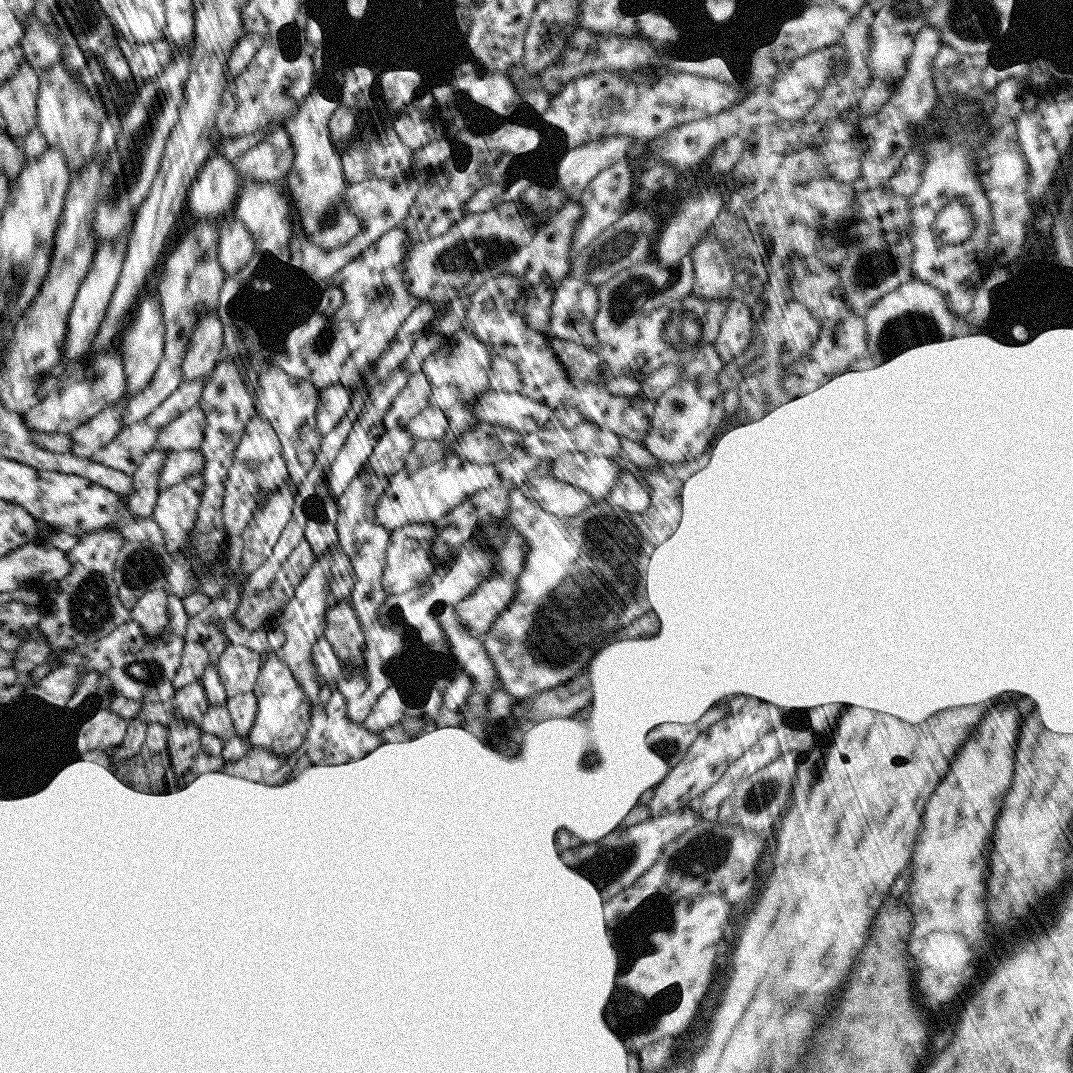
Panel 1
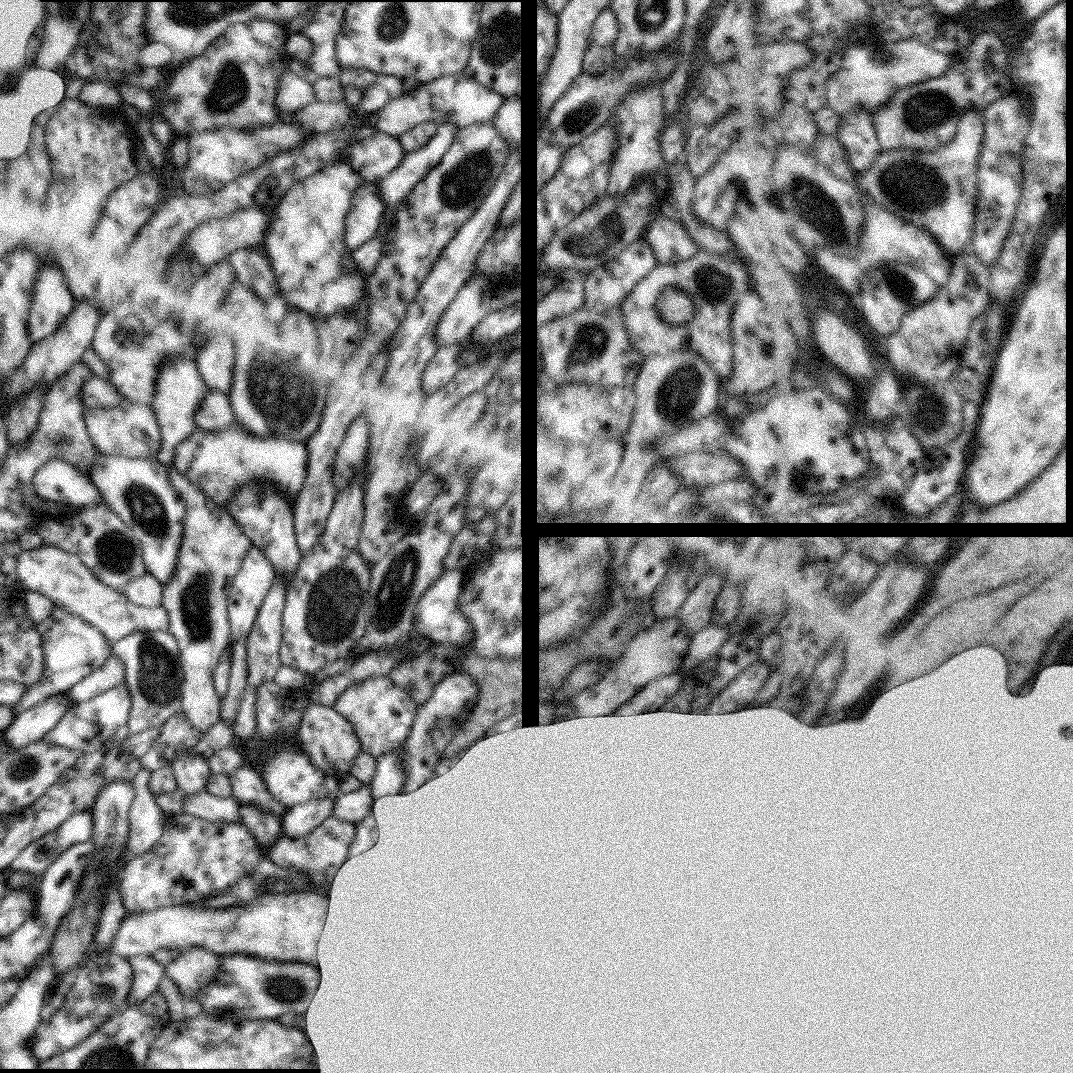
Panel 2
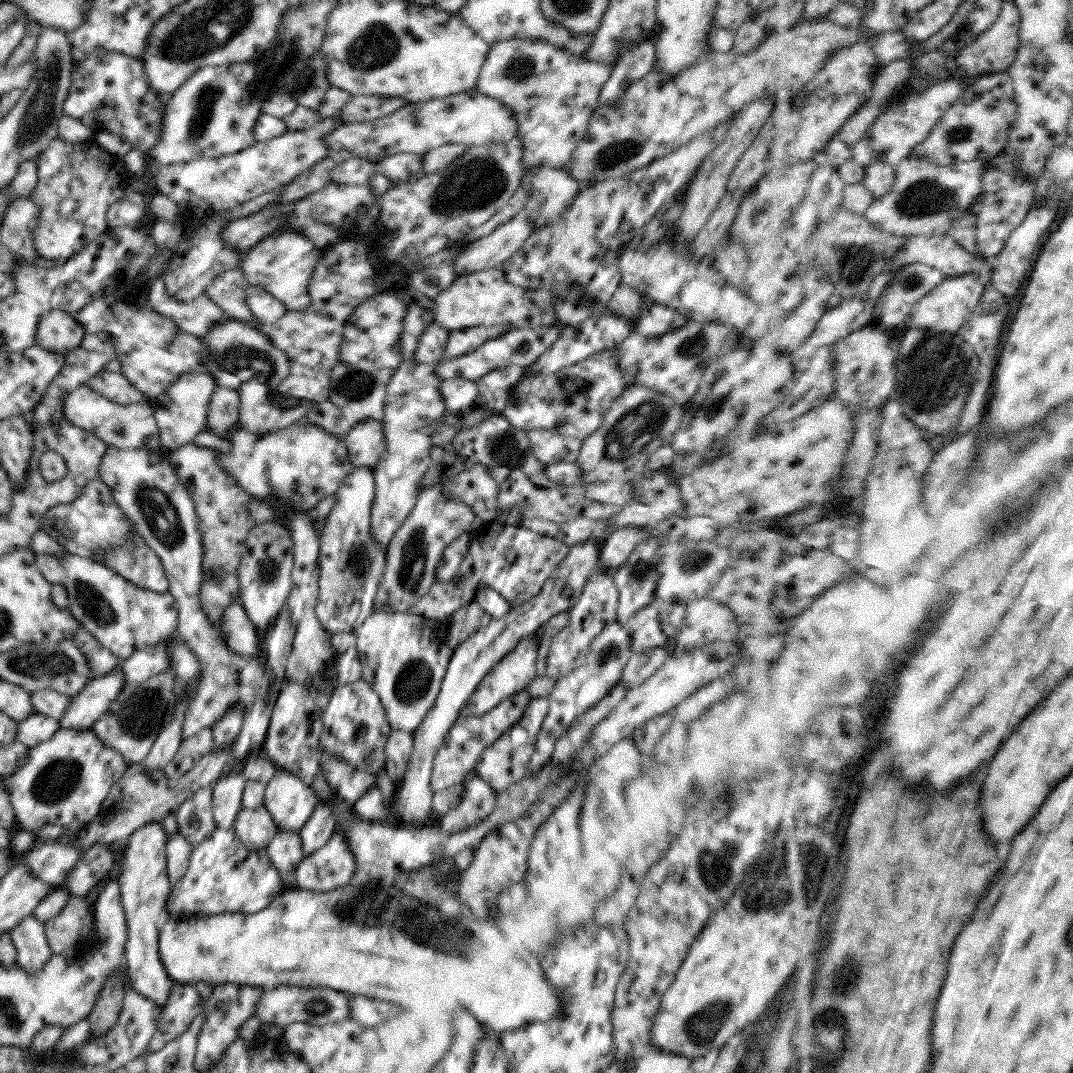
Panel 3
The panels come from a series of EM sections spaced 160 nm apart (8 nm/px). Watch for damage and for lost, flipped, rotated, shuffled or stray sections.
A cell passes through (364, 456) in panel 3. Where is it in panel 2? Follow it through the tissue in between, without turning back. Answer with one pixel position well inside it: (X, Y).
(351, 456)

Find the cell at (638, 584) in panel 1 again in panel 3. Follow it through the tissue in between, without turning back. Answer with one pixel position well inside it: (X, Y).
(537, 556)

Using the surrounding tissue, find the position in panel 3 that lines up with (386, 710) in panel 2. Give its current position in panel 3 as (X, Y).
(413, 665)

